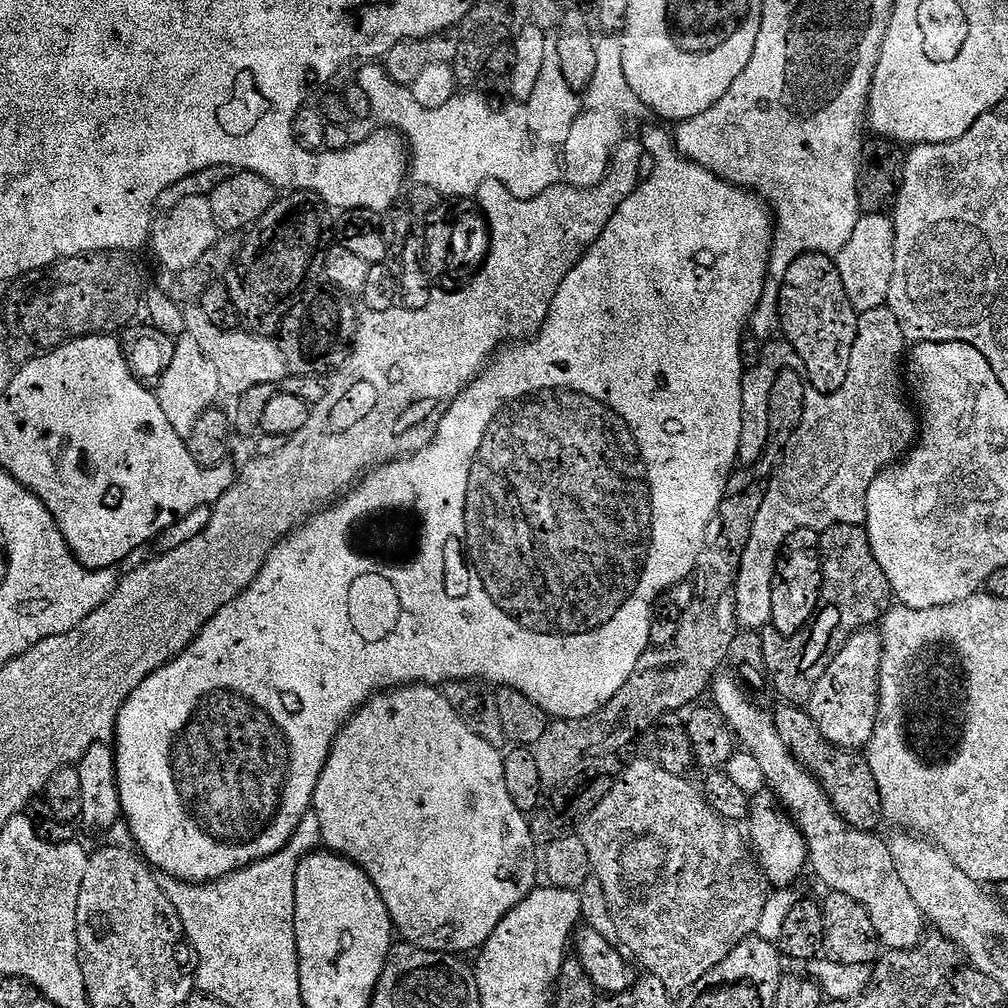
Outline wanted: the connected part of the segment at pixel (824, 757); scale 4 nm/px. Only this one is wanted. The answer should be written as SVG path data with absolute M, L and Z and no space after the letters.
M780 706L784 708L775 709L774 719L776 721L776 729L778 734L782 734L782 742L786 742L786 746L805 768L820 781L824 787L826 795L832 799L832 804L836 808L836 813L841 816L852 828L857 828L860 832L875 833L876 827L879 826L880 820L885 819L884 807L880 805L880 785L874 782L874 770L870 770L867 759L863 755L857 754L855 751L847 748L839 748L837 744L831 744L823 734L818 730L818 726L808 715L807 711L800 706Z

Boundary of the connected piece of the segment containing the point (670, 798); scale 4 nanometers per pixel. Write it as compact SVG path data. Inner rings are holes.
M637 762L633 764L634 767L624 777L623 783L616 787L615 792L612 792L608 800L601 804L600 809L597 809L596 814L588 821L585 837L587 837L588 849L590 849L590 858L587 863L590 868L592 867L591 871L594 875L602 882L602 887L606 892L610 914L613 916L615 929L618 930L619 943L623 947L624 945L628 947L649 968L646 969L651 975L661 980L668 980L672 988L684 989L684 984L695 987L703 975L710 973L739 943L757 931L763 907L766 906L770 895L770 885L750 851L750 844L745 833L731 820L724 820L711 803L708 805L692 780L683 780L680 776L673 779L672 776L664 775L664 772L651 764L638 764Z

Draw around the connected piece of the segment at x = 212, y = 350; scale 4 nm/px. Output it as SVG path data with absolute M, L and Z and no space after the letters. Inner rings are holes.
M188 306L183 311L187 335L192 336L198 346L202 346L206 358L218 374L220 391L225 397L239 398L246 394L246 390L254 390L254 386L279 385L280 379L289 375L290 365L284 360L275 339L248 330L229 330L214 326L214 322L210 322L210 318L202 314L199 306Z

